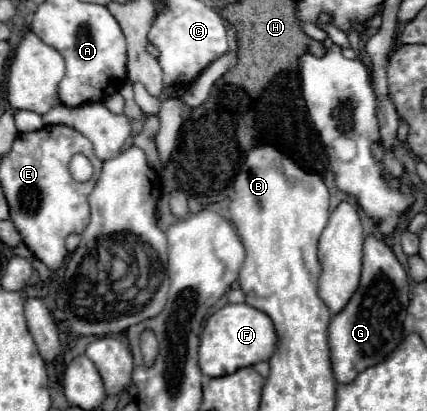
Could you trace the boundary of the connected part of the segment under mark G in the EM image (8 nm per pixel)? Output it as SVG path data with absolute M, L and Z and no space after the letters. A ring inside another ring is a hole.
M369 235L363 245L361 283L347 307L329 323L327 339L331 351L331 369L337 383L351 383L359 371L375 367L375 363L383 363L383 359L395 351L399 339L403 339L407 305L409 281L405 269L383 241L379 241L375 235Z

